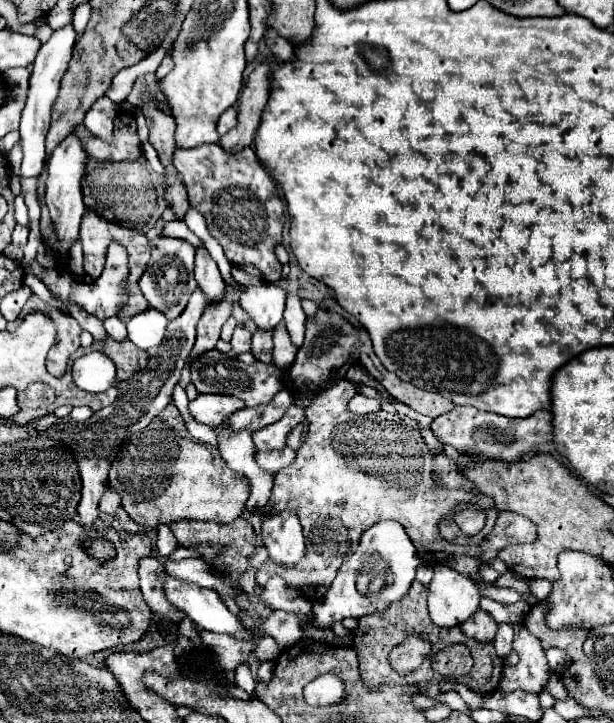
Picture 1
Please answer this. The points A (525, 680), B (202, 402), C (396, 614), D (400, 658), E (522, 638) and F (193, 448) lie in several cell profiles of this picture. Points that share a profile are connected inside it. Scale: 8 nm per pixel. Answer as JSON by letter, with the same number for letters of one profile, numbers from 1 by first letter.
{"A":1,"B":2,"C":3,"D":4,"E":1,"F":5}

